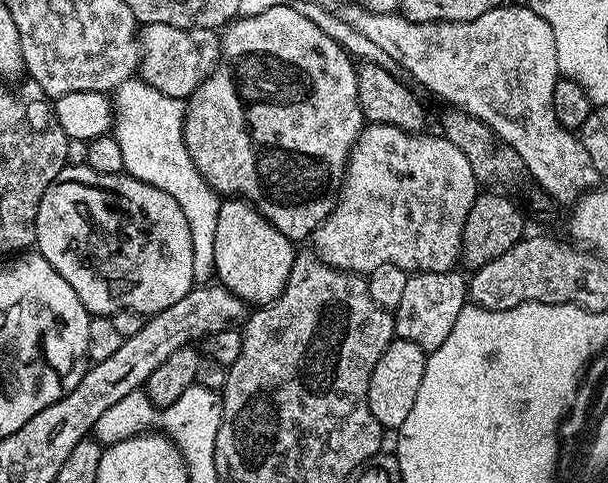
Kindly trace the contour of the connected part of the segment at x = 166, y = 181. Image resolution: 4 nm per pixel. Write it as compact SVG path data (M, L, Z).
M141 77L121 81L113 92L113 134L121 145L123 171L145 181L161 193L169 193L185 213L193 241L193 273L196 284L207 285L215 279L213 245L217 234L217 213L221 196L201 177L193 165L183 137L184 100L174 99L144 82Z

